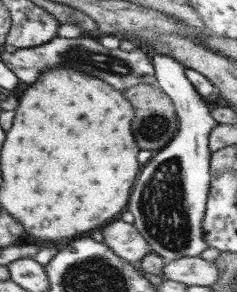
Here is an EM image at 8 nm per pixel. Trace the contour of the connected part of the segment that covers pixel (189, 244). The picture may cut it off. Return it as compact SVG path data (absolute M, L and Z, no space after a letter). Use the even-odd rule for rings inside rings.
M153 55L151 60L156 86L171 100L178 121L177 132L163 149L153 152L150 159L141 166L138 177L131 187L126 209L133 215L132 225L148 244L149 251L159 255L168 263L180 257L196 257L207 248L201 228L210 182L208 161L211 151L208 149L207 139L210 130L217 125L217 122L210 117L207 103L204 103L200 95L194 91L194 86L184 77L185 69L182 65L178 65L172 57L164 55Z

